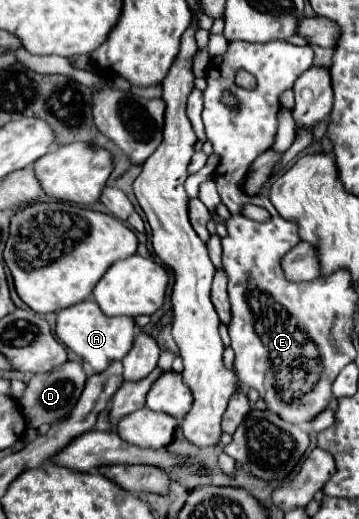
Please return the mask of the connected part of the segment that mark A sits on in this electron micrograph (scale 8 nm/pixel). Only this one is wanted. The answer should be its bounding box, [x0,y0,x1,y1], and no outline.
[55,300,137,374]

